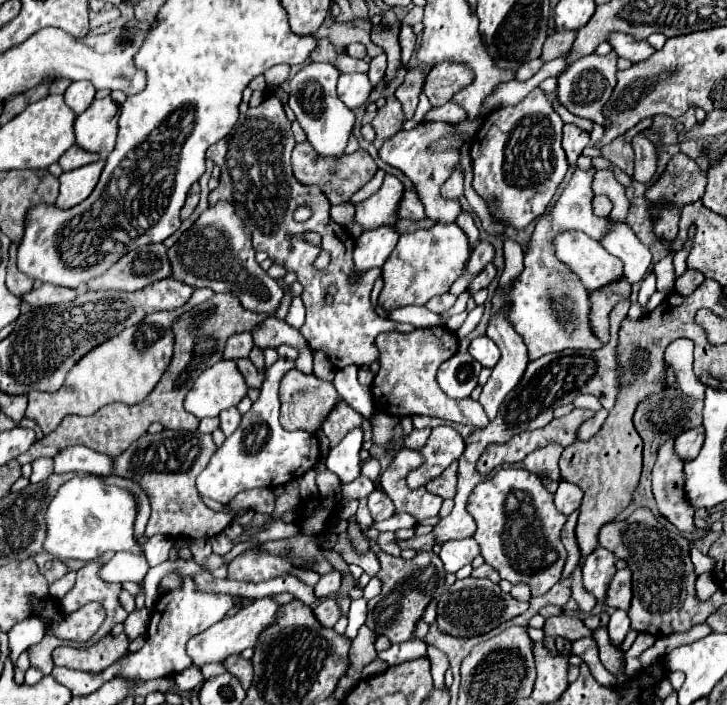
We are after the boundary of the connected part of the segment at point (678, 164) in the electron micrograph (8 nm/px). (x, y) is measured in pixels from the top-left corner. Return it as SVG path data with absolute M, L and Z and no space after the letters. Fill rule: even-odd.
M679 153L669 161L659 181L647 189L645 197L647 201L659 201L659 197L667 197L671 205L687 205L703 197L705 185L707 171L699 169L699 165L685 153Z

